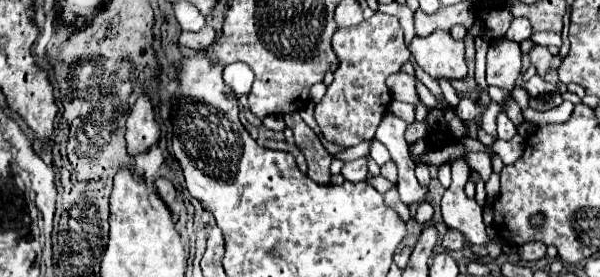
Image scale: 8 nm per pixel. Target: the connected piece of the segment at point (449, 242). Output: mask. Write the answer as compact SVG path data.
M449 229L447 235L443 237L443 247L445 247L447 251L457 251L457 249L463 247L463 241L465 241L465 237L463 237L459 231Z

